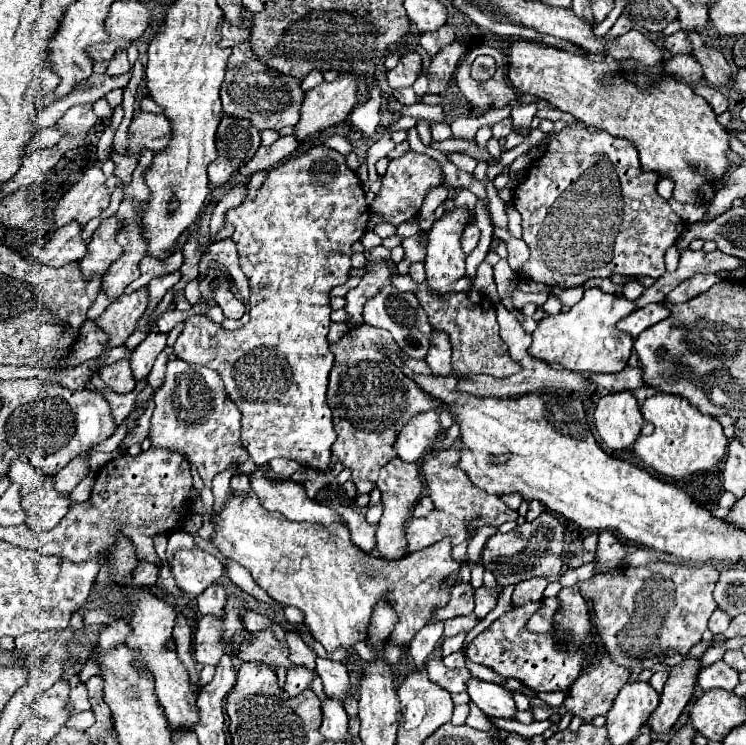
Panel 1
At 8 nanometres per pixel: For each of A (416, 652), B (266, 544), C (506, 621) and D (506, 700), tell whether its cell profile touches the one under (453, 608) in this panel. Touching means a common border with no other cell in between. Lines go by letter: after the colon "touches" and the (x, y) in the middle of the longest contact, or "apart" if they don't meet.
A: touches (436, 621)
B: touches (443, 605)
C: apart
D: apart

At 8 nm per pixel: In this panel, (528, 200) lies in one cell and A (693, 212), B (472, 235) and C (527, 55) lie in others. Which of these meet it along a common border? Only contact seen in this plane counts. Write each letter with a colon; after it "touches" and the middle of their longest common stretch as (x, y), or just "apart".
A: touches (676, 213)
B: apart
C: touches (634, 147)

